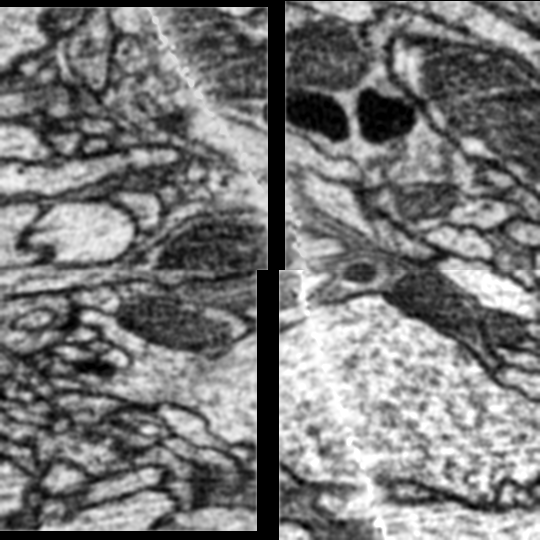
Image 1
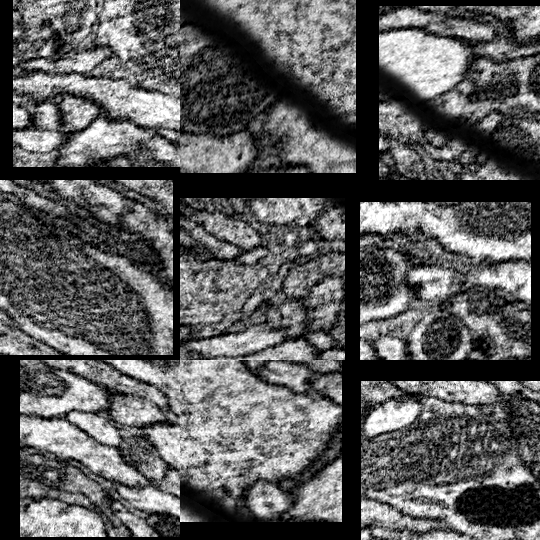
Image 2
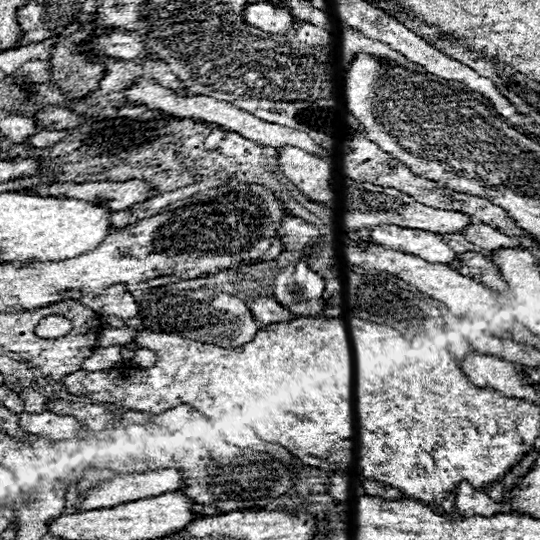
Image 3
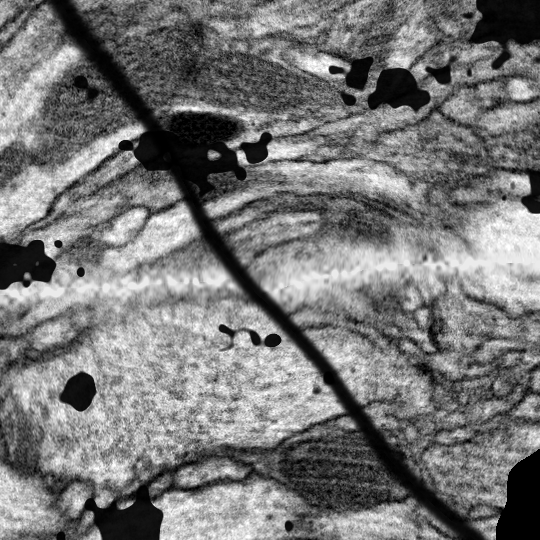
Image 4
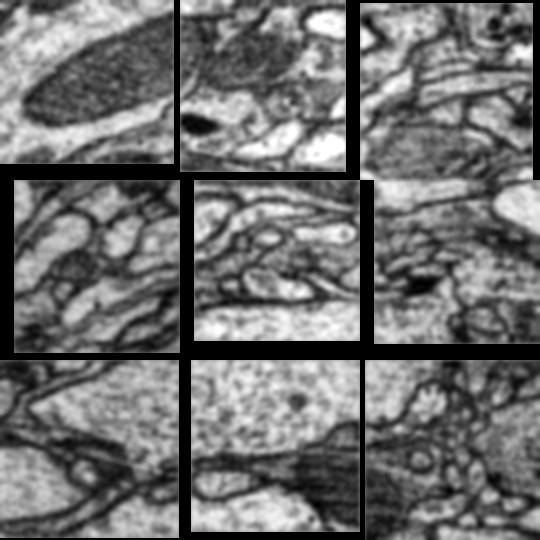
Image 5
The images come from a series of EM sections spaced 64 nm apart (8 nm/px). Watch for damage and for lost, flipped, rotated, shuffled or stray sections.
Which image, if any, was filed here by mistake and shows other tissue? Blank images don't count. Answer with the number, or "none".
none

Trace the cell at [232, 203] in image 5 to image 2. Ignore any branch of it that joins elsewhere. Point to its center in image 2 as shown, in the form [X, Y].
[56, 436]

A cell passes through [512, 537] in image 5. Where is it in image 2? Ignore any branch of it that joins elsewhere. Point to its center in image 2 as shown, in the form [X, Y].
[294, 359]

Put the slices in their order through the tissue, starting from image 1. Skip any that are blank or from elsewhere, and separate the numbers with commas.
1, 3, 2, 4, 5

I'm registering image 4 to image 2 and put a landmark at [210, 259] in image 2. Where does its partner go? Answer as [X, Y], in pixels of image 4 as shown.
[475, 441]

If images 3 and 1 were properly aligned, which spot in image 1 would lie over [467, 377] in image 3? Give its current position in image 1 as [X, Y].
[495, 384]

